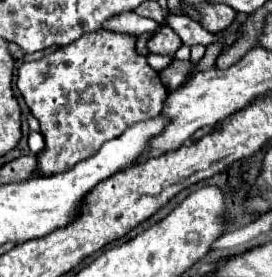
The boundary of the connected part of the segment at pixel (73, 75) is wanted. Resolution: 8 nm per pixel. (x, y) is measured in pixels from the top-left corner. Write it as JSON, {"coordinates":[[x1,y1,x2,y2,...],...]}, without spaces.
{"coordinates":[[98,30,84,34,82,38,58,48,52,54,42,56,34,62,24,62,18,70,18,90,24,96,30,112,36,116,42,128,46,150,38,154,38,172,52,176,70,170,80,160,94,156,100,146,112,138,118,138,130,124,154,118,162,112,168,98,168,90,160,82,156,70,150,68,148,60,134,50,136,38,130,34]]}

